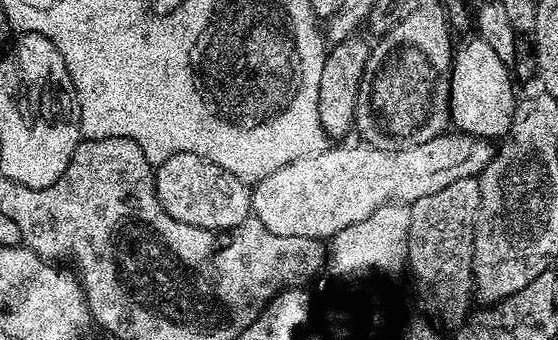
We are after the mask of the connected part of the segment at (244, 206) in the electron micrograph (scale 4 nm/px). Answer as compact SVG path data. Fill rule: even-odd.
M177 153L164 163L154 168L155 195L161 201L161 209L169 213L177 221L185 221L185 225L197 225L210 231L228 231L230 227L241 225L251 215L251 197L248 184L238 179L229 169L221 169L221 165L213 165L205 157L197 157L189 153Z

